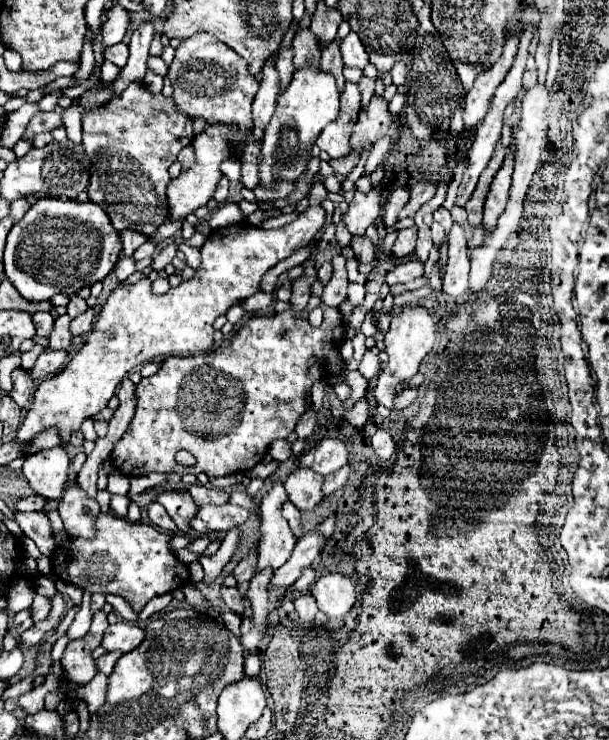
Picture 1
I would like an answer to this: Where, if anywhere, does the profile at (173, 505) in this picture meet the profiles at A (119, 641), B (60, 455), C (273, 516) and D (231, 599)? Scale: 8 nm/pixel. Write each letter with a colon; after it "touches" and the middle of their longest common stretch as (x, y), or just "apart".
A: apart
B: apart
C: apart
D: apart

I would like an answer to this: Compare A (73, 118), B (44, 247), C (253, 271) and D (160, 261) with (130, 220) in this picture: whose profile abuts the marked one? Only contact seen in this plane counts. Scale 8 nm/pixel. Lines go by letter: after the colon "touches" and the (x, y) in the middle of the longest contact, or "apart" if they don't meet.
A: touches (81, 128)
B: touches (105, 214)
C: apart
D: apart

